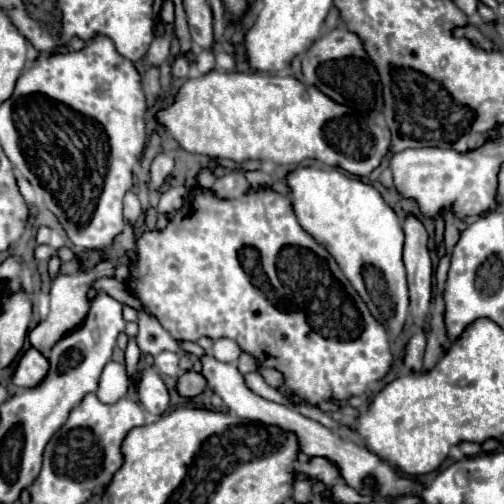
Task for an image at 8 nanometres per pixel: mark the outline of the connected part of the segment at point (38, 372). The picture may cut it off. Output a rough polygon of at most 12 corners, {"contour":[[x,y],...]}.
{"contour":[[30,348],[18,362],[12,382],[34,388],[46,378],[48,358]]}

